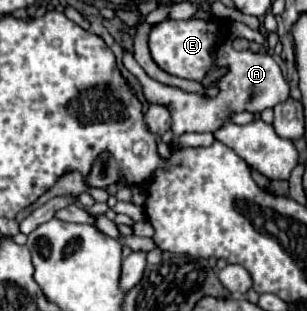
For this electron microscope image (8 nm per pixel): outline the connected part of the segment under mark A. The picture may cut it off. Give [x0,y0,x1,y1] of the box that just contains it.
[123,40,289,136]

